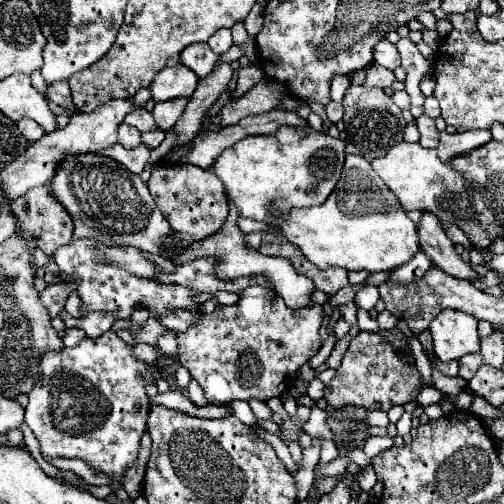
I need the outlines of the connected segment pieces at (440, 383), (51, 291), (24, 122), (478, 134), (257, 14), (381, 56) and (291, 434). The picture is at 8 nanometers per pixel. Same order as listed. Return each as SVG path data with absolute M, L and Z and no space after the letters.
M431 363L431 367L433 385L435 385L441 393L445 393L445 395L459 395L459 393L463 393L463 391L467 389L467 381L465 381L465 379L461 379L461 377L447 377L447 375L441 375L441 373L435 371L433 363Z
M49 283L45 287L45 291L39 293L41 303L43 303L43 307L47 307L51 317L55 317L65 307L65 299L71 291L75 291L75 287L71 283Z
M21 119L21 121L17 121L17 129L21 131L21 135L27 139L27 141L39 141L43 135L45 135L45 131L35 123L35 121L31 121L31 119Z
M443 131L437 151L443 161L449 161L453 157L467 155L467 151L475 151L475 147L489 143L491 139L492 135L489 131L465 131L465 133L455 133L455 135L449 135Z
M255 3L244 21L247 32L253 37L262 29L263 14L264 8L260 6L259 3Z
M381 39L375 49L373 49L373 57L375 57L375 63L387 67L387 69L395 69L399 67L399 53L397 53L397 47L391 45L387 39Z
M299 407L293 417L283 419L283 423L279 425L279 437L281 437L283 445L289 445L293 441L299 441L299 435L303 433L303 425L309 419L309 413L311 413L311 409Z

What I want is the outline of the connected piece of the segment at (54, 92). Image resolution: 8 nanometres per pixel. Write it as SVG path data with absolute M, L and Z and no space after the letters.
M57 81L57 83L47 85L47 97L49 97L53 103L57 103L59 107L67 109L67 111L75 107L75 103L73 103L73 99L71 99L71 89L69 89L67 81Z

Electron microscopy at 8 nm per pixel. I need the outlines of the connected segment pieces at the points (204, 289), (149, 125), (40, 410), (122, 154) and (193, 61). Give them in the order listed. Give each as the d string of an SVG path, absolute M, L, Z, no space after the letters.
M197 259L195 263L187 263L175 269L175 273L159 271L159 283L179 283L191 287L201 293L215 293L215 291L231 291L239 293L249 285L263 285L265 277L243 277L231 281L219 281L213 275L213 259Z
M145 107L133 111L131 115L127 115L127 117L125 117L125 123L137 127L139 131L153 131L153 129L157 129L157 125L155 125L151 113L149 113Z
M107 331L99 339L83 339L73 349L63 349L59 353L47 353L41 359L41 379L29 393L29 405L25 407L25 423L35 433L41 455L47 463L57 457L83 459L91 469L109 477L109 485L119 489L125 481L125 471L135 463L141 447L141 437L147 431L149 397L145 387L157 383L157 373L163 375L163 367L157 363L145 363L135 357L133 347L129 347L117 333Z
M117 143L117 145L109 147L109 149L103 149L101 153L107 155L107 157L111 157L111 159L115 159L115 161L119 161L119 163L123 163L131 173L139 175L145 169L145 165L147 165L151 149L147 145L139 145L135 149L123 149Z
M193 43L183 49L181 63L203 79L213 71L213 67L217 63L217 55L209 49L207 43Z

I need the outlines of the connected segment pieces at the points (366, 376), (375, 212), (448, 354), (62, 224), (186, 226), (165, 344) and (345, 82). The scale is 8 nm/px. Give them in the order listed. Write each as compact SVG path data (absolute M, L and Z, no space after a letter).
M361 331L351 341L343 357L343 363L337 369L337 375L325 387L325 399L331 407L357 405L369 411L375 411L375 409L389 411L393 405L405 405L409 401L415 401L419 391L421 391L419 371L415 367L401 363L393 347L379 333Z
M347 155L343 173L339 183L335 185L335 191L329 195L329 199L319 207L309 209L295 209L291 211L289 219L277 227L289 243L295 243L305 257L315 263L317 267L343 267L347 271L389 271L393 267L399 267L403 263L409 263L415 253L419 251L419 239L417 239L417 227L407 217L407 213L399 207L393 191L375 175L371 169L371 163L365 161L359 155Z
M447 309L441 311L429 325L433 351L441 361L461 359L467 353L479 351L477 319L473 315Z
M35 187L35 189L27 191L25 195L21 195L19 199L15 199L11 203L11 211L13 211L13 217L19 223L21 235L29 247L33 247L33 249L37 247L45 255L53 255L61 245L71 241L73 221L69 217L69 213L55 199L51 199L47 187Z
M189 163L157 167L151 171L151 179L147 185L159 211L171 223L171 229L181 235L181 241L177 241L175 245L167 243L165 251L175 251L177 247L185 247L189 241L197 241L215 233L227 217L227 197L223 193L225 187L221 179L213 175L211 169L201 169Z
M165 335L165 337L161 337L159 343L157 343L157 349L161 351L161 355L163 355L163 353L167 356L175 355L177 353L177 337L175 337L175 335Z
M335 75L335 79L331 81L331 97L333 97L333 101L341 101L343 93L345 93L345 89L349 85L351 85L351 81L349 81L347 75Z

